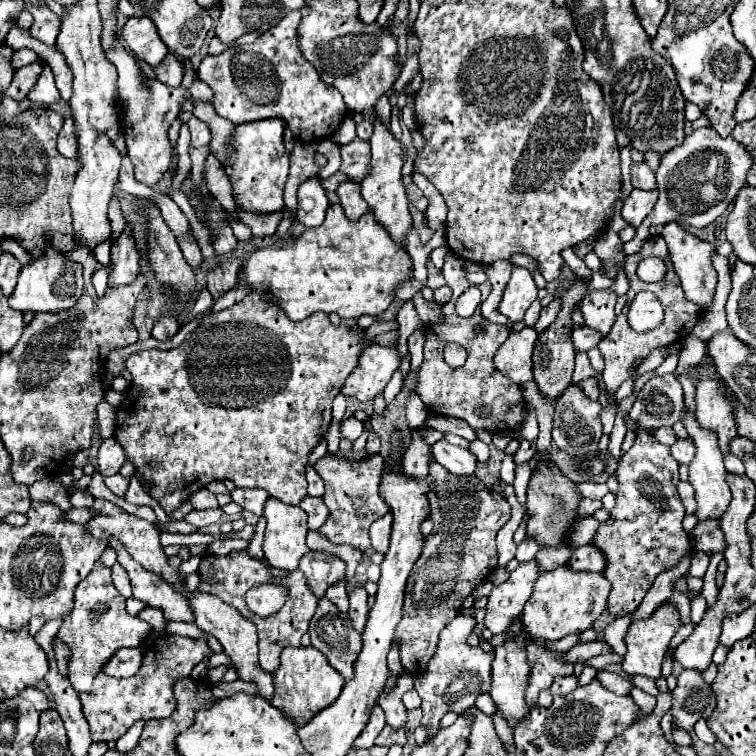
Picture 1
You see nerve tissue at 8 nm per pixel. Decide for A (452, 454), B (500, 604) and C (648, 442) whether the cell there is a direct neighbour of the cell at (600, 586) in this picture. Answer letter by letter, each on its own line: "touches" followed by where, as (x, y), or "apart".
A: apart
B: touches (530, 595)
C: touches (609, 590)

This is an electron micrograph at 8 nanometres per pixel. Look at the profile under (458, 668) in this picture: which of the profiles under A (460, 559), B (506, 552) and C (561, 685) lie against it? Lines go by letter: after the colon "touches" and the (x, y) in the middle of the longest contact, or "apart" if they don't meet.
A: touches (437, 644)
B: apart
C: apart

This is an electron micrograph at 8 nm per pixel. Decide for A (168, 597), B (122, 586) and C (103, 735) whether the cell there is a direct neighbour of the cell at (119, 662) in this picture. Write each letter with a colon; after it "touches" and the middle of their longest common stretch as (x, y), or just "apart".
A: apart
B: apart
C: touches (126, 676)

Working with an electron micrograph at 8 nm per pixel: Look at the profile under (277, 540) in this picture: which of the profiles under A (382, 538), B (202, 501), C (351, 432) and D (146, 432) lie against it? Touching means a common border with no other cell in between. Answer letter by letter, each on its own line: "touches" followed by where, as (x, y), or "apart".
A: apart
B: apart
C: apart
D: touches (283, 501)

